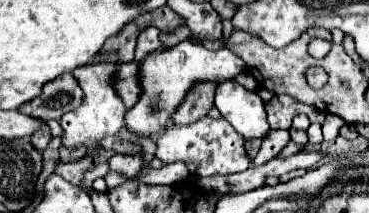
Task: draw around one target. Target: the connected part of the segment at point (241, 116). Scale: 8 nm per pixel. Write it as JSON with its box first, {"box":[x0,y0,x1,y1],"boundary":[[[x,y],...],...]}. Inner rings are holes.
{"box":[214,80,269,139],"boundary":[[[235,80],[216,86],[214,105],[243,139],[263,137],[269,131],[263,99]]]}

